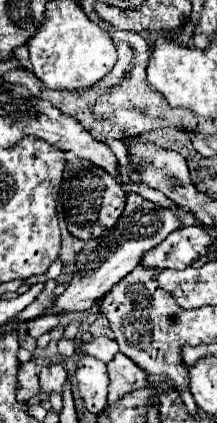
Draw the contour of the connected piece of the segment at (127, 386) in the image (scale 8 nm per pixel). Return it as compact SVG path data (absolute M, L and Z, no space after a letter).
M120 353L108 363L108 375L110 375L108 405L116 403L118 399L122 399L126 393L130 393L134 389L152 387L148 383L148 375L144 375L144 371L140 371L136 367L136 363L132 363L132 359L128 359L126 355L120 355Z

